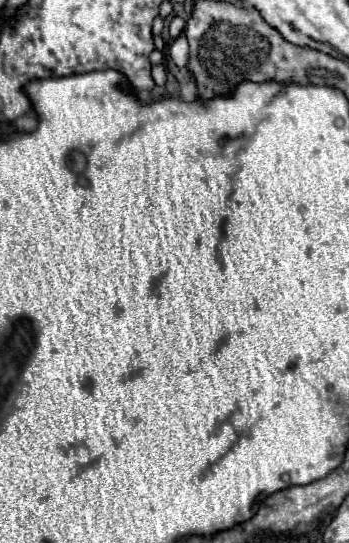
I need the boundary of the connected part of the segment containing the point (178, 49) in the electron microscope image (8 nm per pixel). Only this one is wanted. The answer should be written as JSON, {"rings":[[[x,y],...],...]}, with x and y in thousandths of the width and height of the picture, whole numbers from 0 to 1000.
{"rings":[[[513,64],[496,76],[496,83],[484,90],[484,101],[490,101],[490,109],[501,112],[507,123],[530,123],[536,120],[536,109],[542,109],[542,79],[536,79],[530,64]]]}

